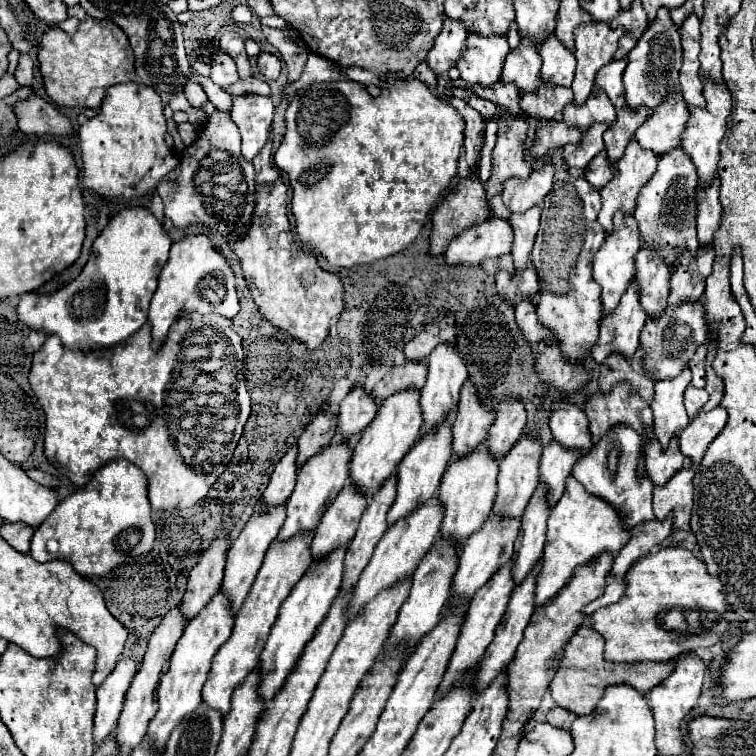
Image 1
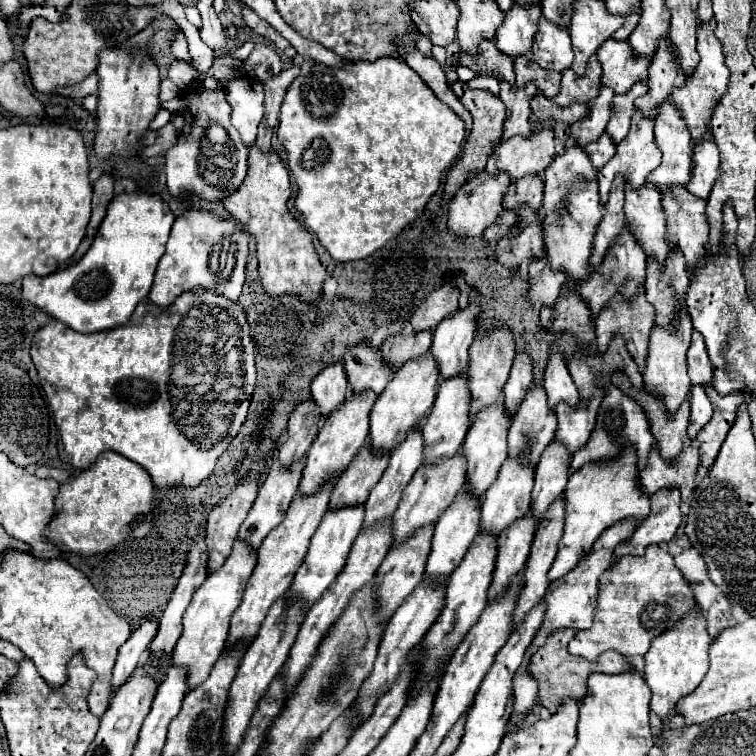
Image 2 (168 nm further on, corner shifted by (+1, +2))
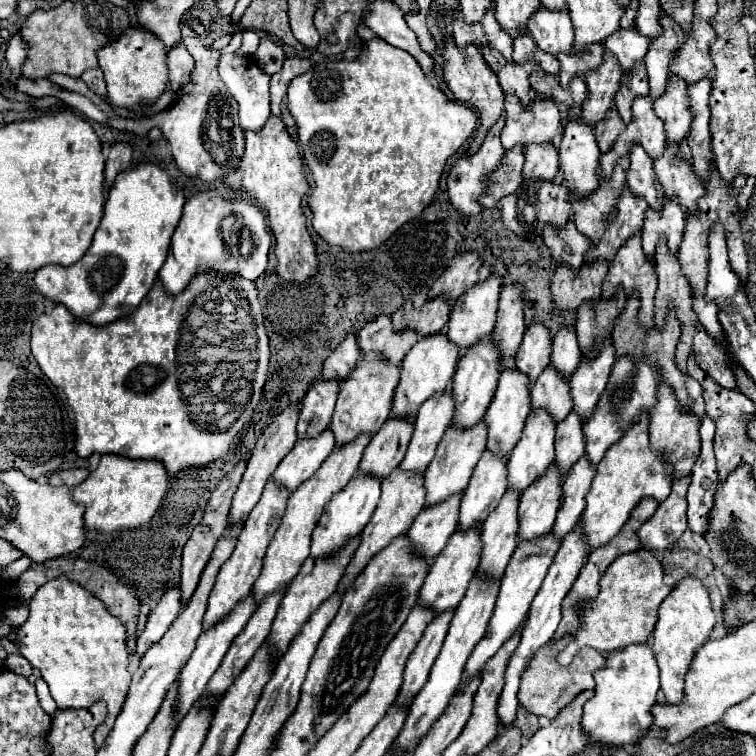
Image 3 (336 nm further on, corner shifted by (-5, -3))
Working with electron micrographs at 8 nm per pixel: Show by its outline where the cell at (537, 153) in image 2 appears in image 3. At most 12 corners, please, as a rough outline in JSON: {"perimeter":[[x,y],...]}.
{"perimeter":[[505,96],[505,150],[553,140],[561,124],[553,100],[523,106]]}

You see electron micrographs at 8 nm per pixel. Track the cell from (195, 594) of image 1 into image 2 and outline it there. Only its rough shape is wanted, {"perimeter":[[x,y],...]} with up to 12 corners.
{"perimeter":[[251,469],[207,519],[207,573],[231,555],[257,495]]}

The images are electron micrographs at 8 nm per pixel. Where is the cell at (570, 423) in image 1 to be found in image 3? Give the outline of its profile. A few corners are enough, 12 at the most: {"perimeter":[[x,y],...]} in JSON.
{"perimeter":[[563,326],[553,338],[551,364],[567,378],[581,360],[575,328]]}

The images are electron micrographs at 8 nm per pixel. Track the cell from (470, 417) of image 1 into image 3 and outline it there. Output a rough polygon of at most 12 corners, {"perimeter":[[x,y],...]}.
{"perimeter":[[505,284],[493,338],[513,366],[523,340],[523,284]]}

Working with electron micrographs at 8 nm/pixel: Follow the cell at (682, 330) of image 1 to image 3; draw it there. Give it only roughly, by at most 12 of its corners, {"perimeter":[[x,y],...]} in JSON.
{"perimeter":[[665,198],[661,210],[647,208],[643,250],[653,258],[657,240],[679,250],[685,212]]}

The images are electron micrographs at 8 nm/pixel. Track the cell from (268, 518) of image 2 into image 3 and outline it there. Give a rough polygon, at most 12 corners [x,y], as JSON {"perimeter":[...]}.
{"perimeter":[[325,428],[317,438],[297,440],[273,478],[293,492],[309,480],[333,448]]}

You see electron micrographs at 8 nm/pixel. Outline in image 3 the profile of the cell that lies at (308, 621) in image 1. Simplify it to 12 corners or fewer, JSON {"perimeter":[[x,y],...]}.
{"perimeter":[[355,472],[313,530],[311,558],[337,552],[367,526],[381,480]]}

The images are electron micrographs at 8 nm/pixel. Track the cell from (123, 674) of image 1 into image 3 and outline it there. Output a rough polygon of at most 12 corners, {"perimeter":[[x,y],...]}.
{"perimeter":[[169,586],[137,638],[137,658],[161,640],[181,612],[181,588]]}

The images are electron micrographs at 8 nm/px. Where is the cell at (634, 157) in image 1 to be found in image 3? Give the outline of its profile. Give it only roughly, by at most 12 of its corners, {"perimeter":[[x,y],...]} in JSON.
{"perimeter":[[637,96],[631,122],[601,154],[603,174],[611,176],[615,160],[641,142],[651,158],[663,154],[663,120],[649,96]]}

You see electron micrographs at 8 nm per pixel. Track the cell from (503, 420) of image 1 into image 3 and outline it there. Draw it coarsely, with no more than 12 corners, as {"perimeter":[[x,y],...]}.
{"perimeter":[[543,322],[527,326],[515,366],[531,382],[549,366],[551,336]]}

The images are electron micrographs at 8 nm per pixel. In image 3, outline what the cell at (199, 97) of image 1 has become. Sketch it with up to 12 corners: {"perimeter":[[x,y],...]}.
{"perimeter":[[183,42],[167,50],[169,84],[187,84],[195,60]]}

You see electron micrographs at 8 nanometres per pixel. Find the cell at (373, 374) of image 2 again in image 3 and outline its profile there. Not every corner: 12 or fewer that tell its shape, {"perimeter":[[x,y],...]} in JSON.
{"perimeter":[[389,314],[359,332],[363,354],[381,352],[399,366],[419,340],[413,328],[395,330]]}

